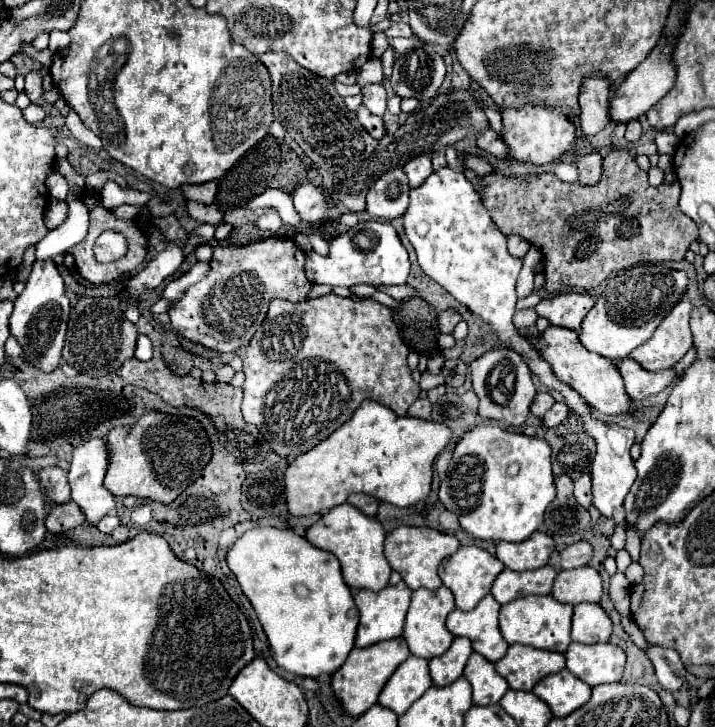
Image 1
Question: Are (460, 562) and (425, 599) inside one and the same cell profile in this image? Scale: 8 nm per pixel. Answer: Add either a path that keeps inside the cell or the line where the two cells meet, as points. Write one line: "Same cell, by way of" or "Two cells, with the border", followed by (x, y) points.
Two cells, with the border (443, 585), (446, 588), (449, 588), (452, 591), (452, 594), (454, 594), (456, 608)

